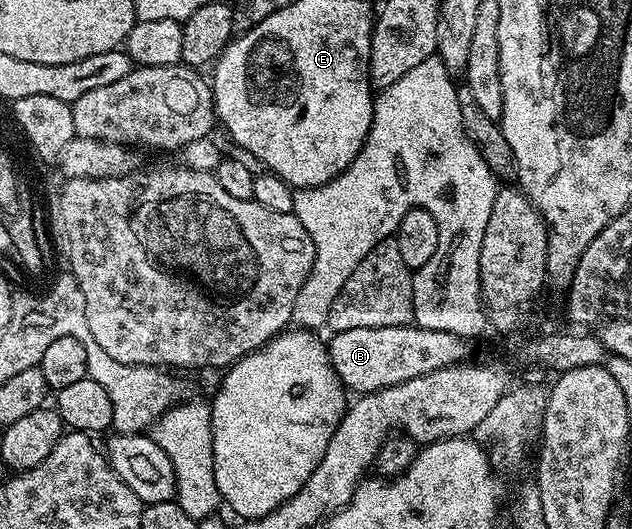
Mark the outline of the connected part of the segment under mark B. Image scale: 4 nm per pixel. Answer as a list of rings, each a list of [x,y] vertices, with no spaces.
[[[410,325],[408,327],[383,327],[383,328],[355,328],[355,329],[343,329],[342,331],[336,332],[332,336],[333,340],[328,340],[327,346],[329,348],[329,360],[331,365],[335,369],[335,373],[341,379],[341,384],[353,393],[360,393],[361,395],[369,395],[373,391],[379,389],[387,389],[391,385],[399,385],[400,383],[406,383],[411,381],[415,377],[423,377],[427,373],[435,373],[435,369],[447,369],[448,367],[455,367],[466,362],[465,359],[469,355],[469,347],[471,347],[470,340],[459,337],[455,333],[439,333],[439,329],[423,329],[416,325]]]

